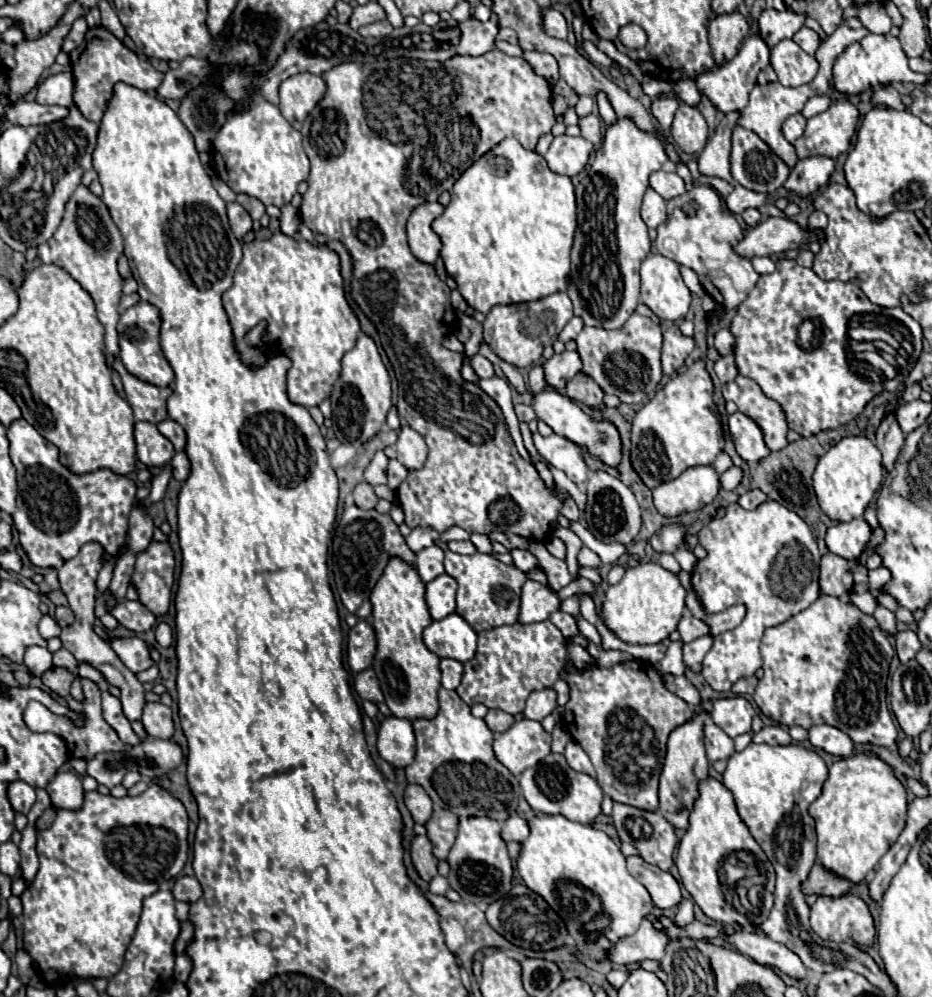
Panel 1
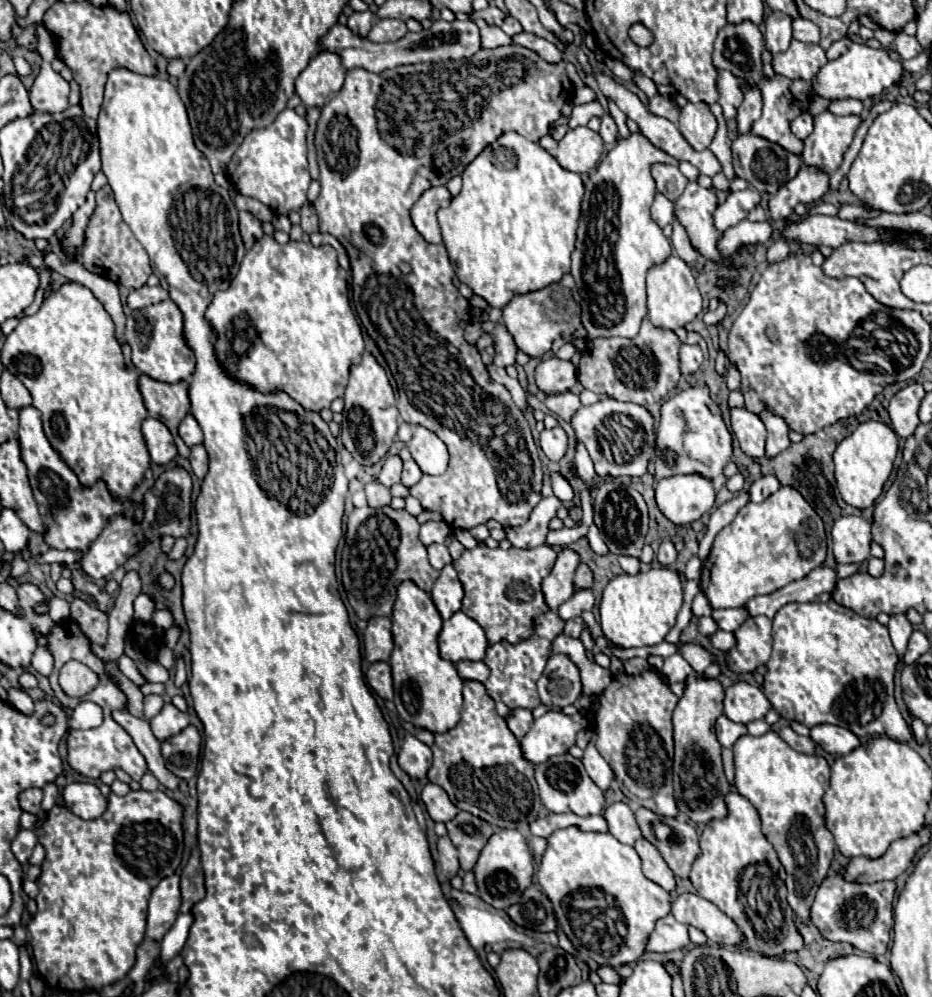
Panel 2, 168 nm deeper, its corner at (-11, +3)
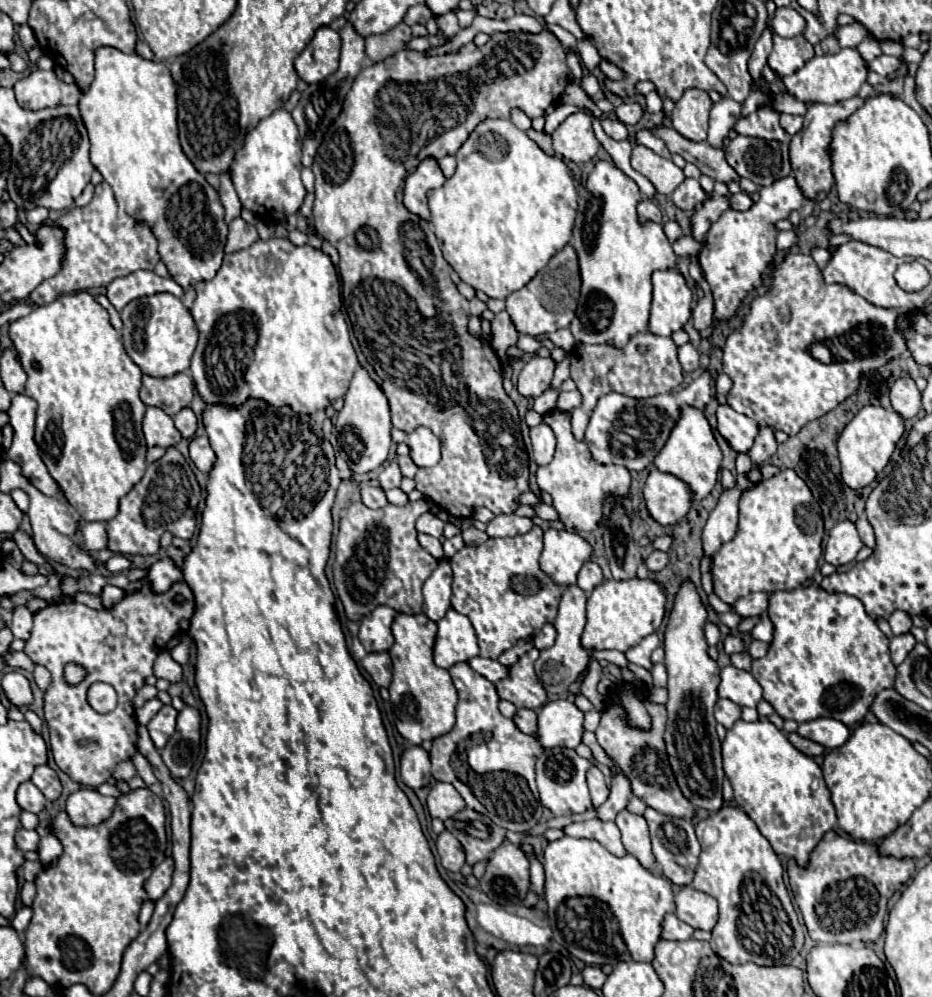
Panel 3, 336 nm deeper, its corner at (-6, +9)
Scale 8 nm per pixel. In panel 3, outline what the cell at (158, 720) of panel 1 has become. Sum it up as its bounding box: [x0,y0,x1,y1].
[146,705,178,749]

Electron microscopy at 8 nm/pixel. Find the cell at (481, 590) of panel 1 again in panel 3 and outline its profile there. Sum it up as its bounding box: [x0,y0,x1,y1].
[452,527,562,659]

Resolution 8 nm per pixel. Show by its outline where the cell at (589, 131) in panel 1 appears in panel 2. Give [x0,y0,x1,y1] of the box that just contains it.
[599,115,619,145]

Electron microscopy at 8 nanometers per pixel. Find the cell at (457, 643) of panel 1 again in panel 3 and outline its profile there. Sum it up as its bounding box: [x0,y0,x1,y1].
[434,609,478,669]

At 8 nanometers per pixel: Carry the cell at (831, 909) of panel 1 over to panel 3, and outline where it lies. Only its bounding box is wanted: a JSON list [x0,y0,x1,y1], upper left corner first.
[788,831,914,943]

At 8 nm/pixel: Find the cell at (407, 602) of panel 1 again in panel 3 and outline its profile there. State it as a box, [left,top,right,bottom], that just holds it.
[388,613,458,745]

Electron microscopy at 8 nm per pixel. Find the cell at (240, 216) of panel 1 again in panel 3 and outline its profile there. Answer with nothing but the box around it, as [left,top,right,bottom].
[226,217,258,253]

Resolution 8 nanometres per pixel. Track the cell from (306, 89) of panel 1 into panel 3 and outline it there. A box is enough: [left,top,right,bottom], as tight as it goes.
[294,27,340,85]

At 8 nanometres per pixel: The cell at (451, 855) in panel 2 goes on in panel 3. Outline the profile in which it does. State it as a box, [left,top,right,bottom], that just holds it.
[436,831,464,871]

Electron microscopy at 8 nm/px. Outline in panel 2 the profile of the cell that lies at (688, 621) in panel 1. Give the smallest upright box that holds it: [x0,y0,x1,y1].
[713,607,749,631]

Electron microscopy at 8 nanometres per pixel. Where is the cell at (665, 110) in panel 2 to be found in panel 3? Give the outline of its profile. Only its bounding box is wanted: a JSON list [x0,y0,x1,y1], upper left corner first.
[616,103,644,125]

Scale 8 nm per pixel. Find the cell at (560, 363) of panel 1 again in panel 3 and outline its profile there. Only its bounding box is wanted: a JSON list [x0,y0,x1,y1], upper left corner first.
[518,357,556,397]

